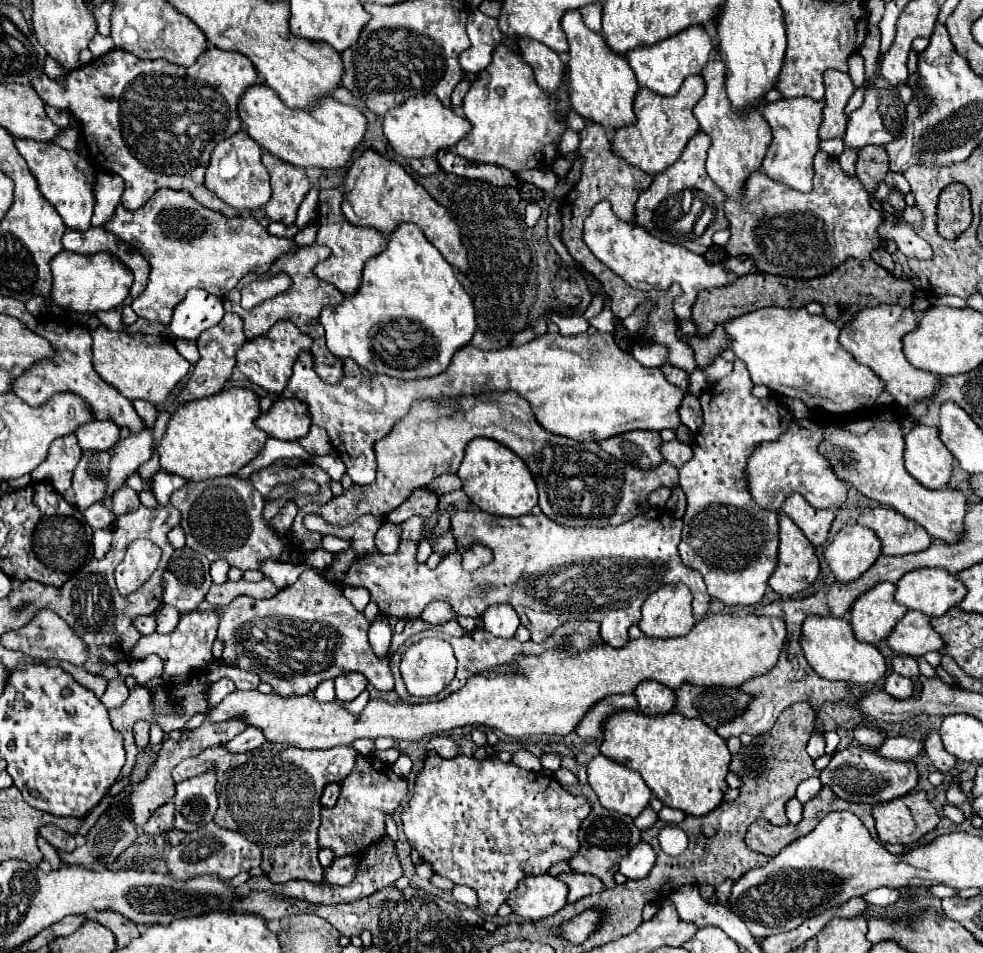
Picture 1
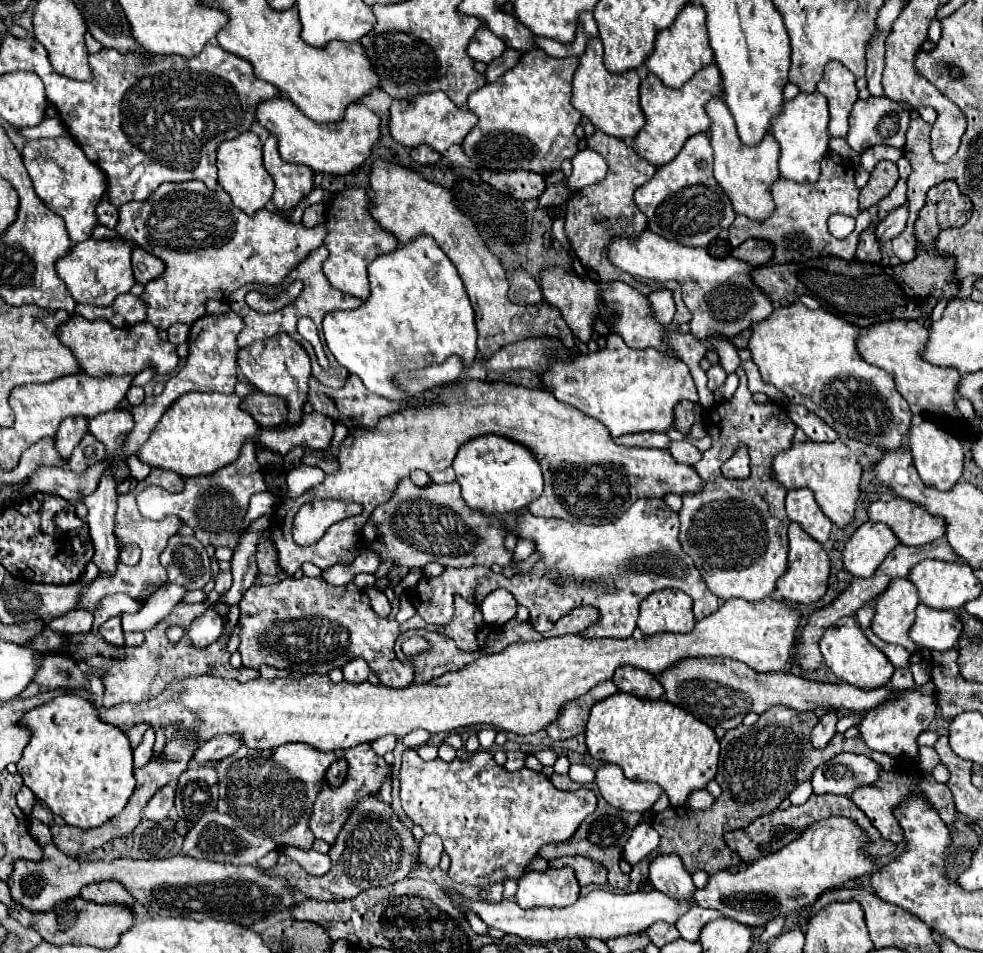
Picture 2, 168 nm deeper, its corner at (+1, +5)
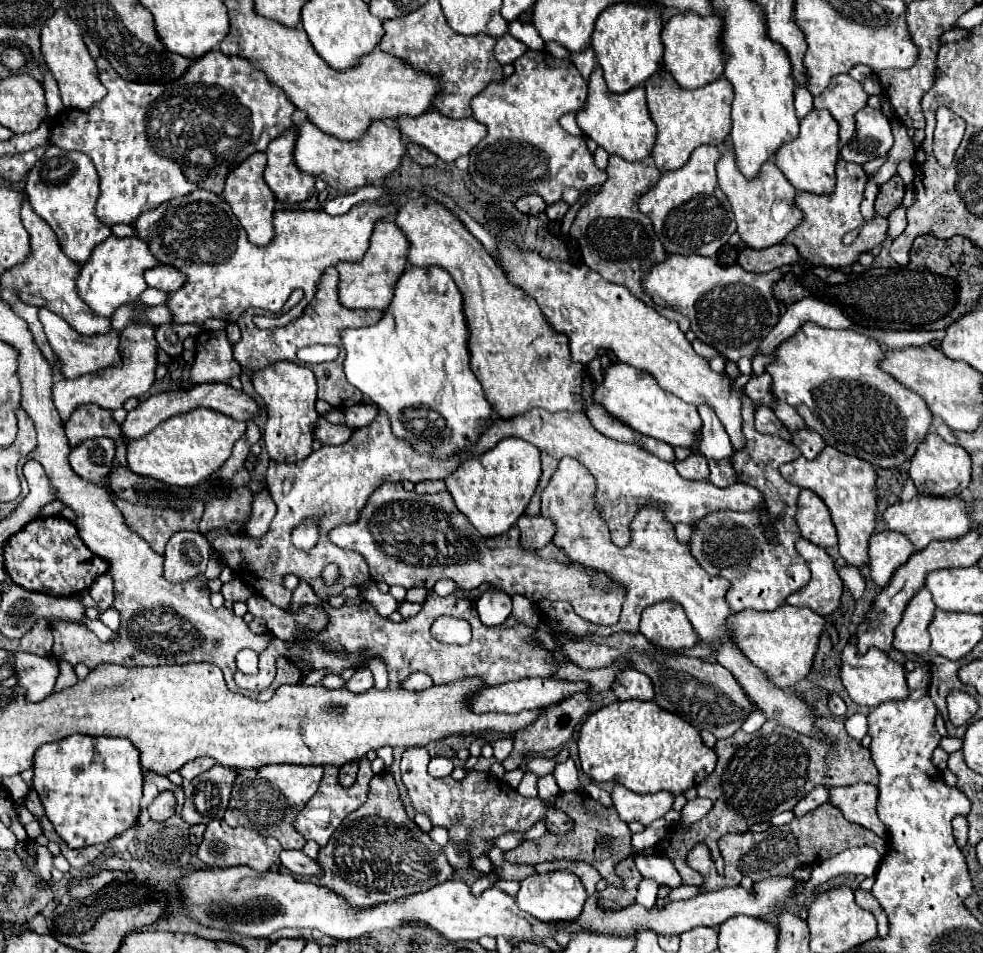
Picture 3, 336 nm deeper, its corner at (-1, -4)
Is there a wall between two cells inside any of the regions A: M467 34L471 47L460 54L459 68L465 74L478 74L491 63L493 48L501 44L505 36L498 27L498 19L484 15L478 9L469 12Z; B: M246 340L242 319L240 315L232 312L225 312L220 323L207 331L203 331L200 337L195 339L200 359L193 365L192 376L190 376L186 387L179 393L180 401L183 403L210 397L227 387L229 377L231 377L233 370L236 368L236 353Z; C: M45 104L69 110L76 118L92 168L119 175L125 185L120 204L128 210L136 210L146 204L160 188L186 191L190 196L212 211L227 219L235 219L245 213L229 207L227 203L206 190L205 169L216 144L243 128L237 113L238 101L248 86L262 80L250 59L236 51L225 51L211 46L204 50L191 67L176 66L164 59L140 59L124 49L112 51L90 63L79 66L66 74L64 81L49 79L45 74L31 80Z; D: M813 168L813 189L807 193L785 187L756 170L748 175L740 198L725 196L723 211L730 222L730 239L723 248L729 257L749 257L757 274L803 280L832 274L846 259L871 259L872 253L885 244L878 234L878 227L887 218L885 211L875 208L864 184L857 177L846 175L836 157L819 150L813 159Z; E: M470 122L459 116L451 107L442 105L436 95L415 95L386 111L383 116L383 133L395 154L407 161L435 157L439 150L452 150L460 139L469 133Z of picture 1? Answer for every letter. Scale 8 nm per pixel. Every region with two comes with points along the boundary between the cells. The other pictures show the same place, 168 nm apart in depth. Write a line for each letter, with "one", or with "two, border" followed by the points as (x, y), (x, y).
A: one
B: one
C: one
D: one
E: one

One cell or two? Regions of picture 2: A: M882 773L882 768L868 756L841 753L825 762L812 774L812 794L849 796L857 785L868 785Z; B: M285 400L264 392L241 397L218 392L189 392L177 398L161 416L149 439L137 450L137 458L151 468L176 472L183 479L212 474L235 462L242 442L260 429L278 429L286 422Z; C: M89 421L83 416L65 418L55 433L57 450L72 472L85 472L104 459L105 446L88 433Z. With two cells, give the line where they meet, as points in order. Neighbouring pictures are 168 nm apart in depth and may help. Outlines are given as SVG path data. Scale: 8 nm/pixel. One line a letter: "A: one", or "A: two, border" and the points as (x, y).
A: one
B: two, border (242, 398), (241, 407), (254, 419), (258, 427)
C: two, border (87, 433), (74, 446), (70, 455), (65, 460)

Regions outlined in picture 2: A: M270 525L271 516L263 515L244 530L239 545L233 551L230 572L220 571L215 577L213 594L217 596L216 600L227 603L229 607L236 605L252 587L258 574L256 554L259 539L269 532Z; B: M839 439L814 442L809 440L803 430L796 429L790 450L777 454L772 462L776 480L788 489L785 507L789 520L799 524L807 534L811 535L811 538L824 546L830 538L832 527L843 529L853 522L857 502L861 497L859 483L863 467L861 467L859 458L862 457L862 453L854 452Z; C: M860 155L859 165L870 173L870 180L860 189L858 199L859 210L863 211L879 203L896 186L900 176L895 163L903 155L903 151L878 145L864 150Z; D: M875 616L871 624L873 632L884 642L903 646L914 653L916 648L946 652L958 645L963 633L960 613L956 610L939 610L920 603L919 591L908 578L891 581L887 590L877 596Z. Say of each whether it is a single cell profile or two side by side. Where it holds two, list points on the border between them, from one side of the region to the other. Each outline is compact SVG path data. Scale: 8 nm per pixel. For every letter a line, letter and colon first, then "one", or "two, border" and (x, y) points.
A: two, border (230, 572), (230, 588), (225, 593), (217, 596)
B: two, border (788, 490), (806, 486), (813, 493), (820, 510), (834, 526)
C: two, border (895, 162), (883, 159), (871, 172)
D: two, border (919, 602), (916, 605), (914, 621), (908, 632), (908, 636), (917, 647)

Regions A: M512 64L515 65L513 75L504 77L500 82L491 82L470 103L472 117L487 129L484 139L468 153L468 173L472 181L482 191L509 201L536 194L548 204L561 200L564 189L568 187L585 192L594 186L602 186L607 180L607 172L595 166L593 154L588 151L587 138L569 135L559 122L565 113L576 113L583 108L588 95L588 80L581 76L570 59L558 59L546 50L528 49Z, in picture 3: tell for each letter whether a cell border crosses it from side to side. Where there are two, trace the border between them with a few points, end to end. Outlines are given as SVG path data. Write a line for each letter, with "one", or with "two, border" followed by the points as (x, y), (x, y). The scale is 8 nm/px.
A: one

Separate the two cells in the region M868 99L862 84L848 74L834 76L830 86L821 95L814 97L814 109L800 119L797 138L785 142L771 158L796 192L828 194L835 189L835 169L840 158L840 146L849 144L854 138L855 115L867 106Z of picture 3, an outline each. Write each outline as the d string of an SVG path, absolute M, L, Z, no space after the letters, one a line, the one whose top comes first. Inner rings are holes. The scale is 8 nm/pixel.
M839 74L821 95L814 97L814 109L825 109L833 115L839 124L840 144L845 145L854 138L855 115L867 106L868 99L861 83L851 75Z
M812 109L806 117L800 119L799 133L792 142L785 142L771 158L777 168L783 172L789 184L796 192L828 194L835 189L836 164L840 158L839 124L833 115L825 109Z

